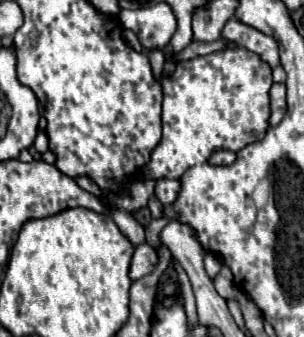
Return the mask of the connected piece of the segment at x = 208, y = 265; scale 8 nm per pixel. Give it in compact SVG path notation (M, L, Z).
M206 253L206 259L204 259L204 269L206 269L206 273L208 273L208 277L210 277L210 279L214 279L214 277L218 275L220 267L222 267L220 257L218 257L218 255L212 255L212 253Z

